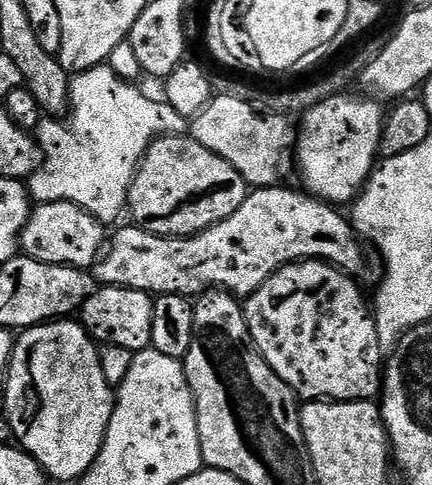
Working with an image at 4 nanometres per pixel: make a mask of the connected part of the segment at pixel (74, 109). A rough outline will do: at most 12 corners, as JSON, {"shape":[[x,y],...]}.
{"shape":[[108,66],[70,79],[69,129],[35,129],[36,203],[126,211],[158,136],[186,117]]}

